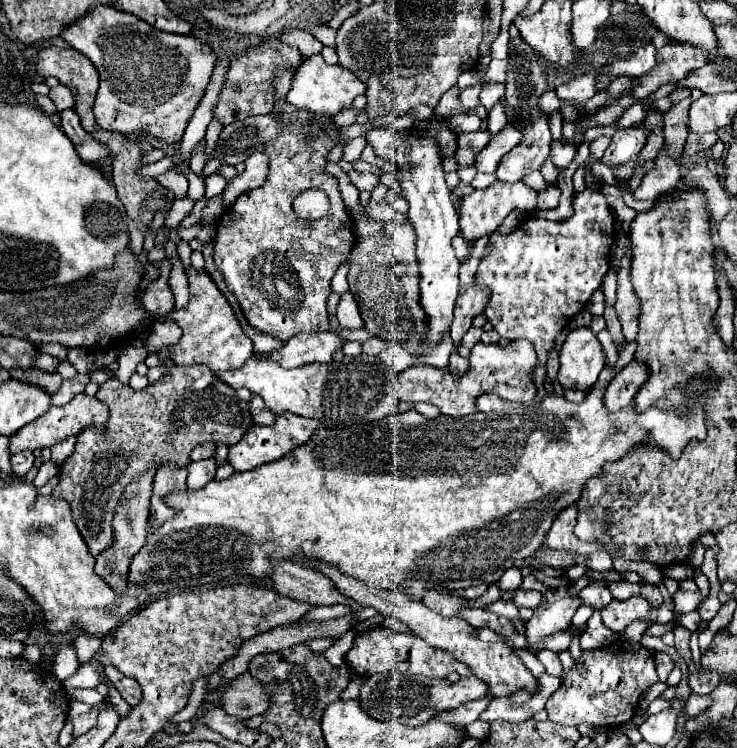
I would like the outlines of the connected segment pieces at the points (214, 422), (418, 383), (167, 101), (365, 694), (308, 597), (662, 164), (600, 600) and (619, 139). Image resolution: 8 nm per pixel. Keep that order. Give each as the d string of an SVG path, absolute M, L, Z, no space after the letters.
M171 345L161 347L157 355L167 373L143 391L133 391L117 379L109 379L99 387L95 397L109 405L105 433L91 427L77 437L75 451L65 459L59 471L59 483L53 489L53 497L65 499L71 505L73 521L91 555L103 553L103 549L113 545L111 521L125 487L135 477L167 463L185 467L191 461L189 453L203 443L235 445L253 425L247 401L237 399L235 389L219 381L211 369L173 363Z
M527 339L511 341L507 347L477 343L469 355L469 369L463 377L455 377L447 367L437 369L431 365L413 365L407 367L399 375L397 397L401 401L425 401L439 407L443 415L461 417L475 411L475 397L481 393L495 393L505 401L515 403L531 403L537 395L537 387L533 383L533 371L537 365L537 353Z
M97 5L79 21L73 21L69 29L63 29L63 35L67 45L83 53L95 69L99 71L99 91L97 99L93 105L93 113L97 119L97 125L103 129L115 129L121 133L133 133L133 131L145 131L153 137L163 139L165 143L179 141L195 105L201 101L205 87L209 83L209 77L215 67L215 53L211 51L209 45L201 43L193 35L175 35L175 33L165 33L157 31L145 21L137 19L135 15L115 11L109 5Z
M383 673L383 675L367 677L365 685L361 687L359 697L361 697L363 709L379 721L393 719L393 721L399 721L403 725L423 725L439 709L441 711L453 709L453 707L459 707L461 703L473 701L473 699L485 697L485 695L487 695L487 685L483 685L483 681L479 681L479 677L475 677L475 675L461 677L457 683L449 683L447 679L429 679L423 675Z
M271 561L271 563L273 563L273 573L269 573L269 579L273 583L273 589L277 589L279 593L291 599L307 601L315 607L345 603L353 611L361 609L357 601L351 601L349 597L341 595L327 577L313 571L311 567L293 561Z
M663 145L655 159L653 171L643 177L641 187L633 195L635 195L635 199L655 201L655 197L659 197L659 193L665 193L665 189L671 189L671 185L675 187L675 183L679 179L681 179L681 165L677 159L667 155L667 145Z
M591 583L587 585L585 589L581 589L579 597L583 601L583 605L589 605L589 607L595 607L595 609L601 609L603 605L607 605L611 601L611 593L605 589L607 583Z
M623 129L613 135L611 145L605 149L603 163L609 167L621 167L631 161L645 145L645 129Z

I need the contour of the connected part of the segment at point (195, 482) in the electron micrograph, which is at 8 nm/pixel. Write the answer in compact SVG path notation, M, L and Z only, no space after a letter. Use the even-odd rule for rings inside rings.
M203 459L203 461L191 461L187 465L187 487L197 491L201 487L205 487L213 477L215 477L215 471L217 471L217 465L215 465L215 459Z

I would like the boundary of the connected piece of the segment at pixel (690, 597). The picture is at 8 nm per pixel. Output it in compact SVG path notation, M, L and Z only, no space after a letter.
M679 587L679 589L673 593L675 613L689 613L689 611L695 611L695 609L699 607L701 601L703 601L703 593L701 593L701 589L687 591L687 589Z

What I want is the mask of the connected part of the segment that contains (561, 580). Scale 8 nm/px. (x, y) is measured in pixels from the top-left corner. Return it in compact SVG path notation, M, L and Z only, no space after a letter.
M545 573L535 575L545 585L555 587L553 593L543 593L543 603L535 609L533 617L527 621L527 643L537 645L545 637L557 631L565 631L571 625L571 617L581 605L579 599L571 599L567 595L569 577L547 577Z

